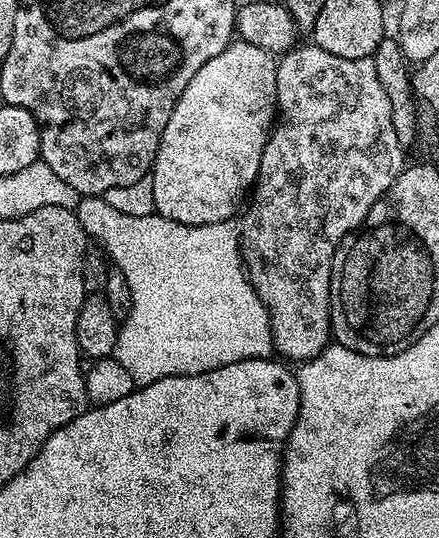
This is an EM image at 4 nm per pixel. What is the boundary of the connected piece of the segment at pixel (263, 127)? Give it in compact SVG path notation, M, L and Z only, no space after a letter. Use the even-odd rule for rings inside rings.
M242 39L230 42L223 54L215 54L215 58L187 82L187 90L183 90L179 102L175 102L175 110L171 110L171 118L167 118L167 130L163 130L151 173L156 215L187 226L232 221L257 182L259 162L277 113L277 60L274 53Z

